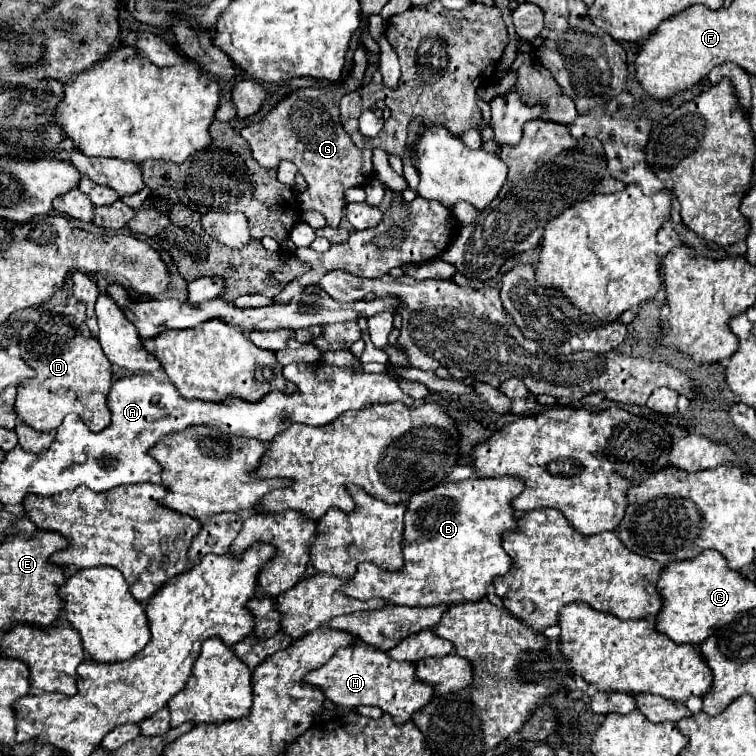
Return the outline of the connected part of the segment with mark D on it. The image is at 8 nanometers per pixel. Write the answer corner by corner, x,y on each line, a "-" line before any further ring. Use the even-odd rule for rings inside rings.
73,323
69,325
69,335
63,337
61,333
65,331
51,331
41,325
27,339
19,341
21,359
35,371
35,377
17,387
17,417
35,431
53,431
67,413
77,413
91,431
101,431
109,425
107,393
113,375
111,363
105,359
97,341
91,339
89,329
77,329

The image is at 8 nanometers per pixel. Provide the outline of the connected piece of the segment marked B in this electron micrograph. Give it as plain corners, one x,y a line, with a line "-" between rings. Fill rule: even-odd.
493,477
493,479
465,479
459,483
441,483
429,491
421,491
409,499
405,513
403,531
403,559
405,565
399,571
384,571
369,562
359,563
357,573
347,579
341,587
343,595
353,599
383,599
389,605
401,607
435,607
435,605
457,605
467,601
477,601
485,597
485,589
491,585
493,577
505,575
511,567
511,559
501,547
503,531
511,531
517,523
511,501
521,493
521,479

